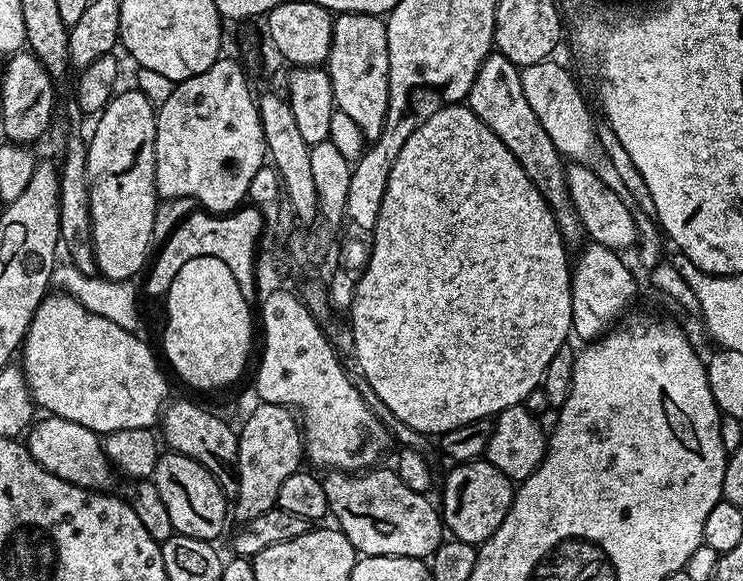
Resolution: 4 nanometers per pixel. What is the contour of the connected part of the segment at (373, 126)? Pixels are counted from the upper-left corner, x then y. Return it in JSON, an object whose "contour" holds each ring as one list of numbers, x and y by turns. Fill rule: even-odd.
{"contour":[[361,12,339,13,332,22,332,41,326,71,334,86,338,111,347,114,358,125,365,141,378,139,388,109,390,58,386,46,385,21,381,17]]}

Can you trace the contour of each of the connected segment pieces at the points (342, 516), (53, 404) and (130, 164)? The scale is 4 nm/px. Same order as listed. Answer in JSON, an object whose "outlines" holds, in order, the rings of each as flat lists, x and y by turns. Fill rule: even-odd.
{"outlines":[[[377,466,355,474,332,470,323,477,326,502,331,519,336,519,333,520,335,527,350,538,360,556,405,556,415,560,431,557,446,536,441,509,433,501,432,505,425,493,410,490,391,467,384,467]],[[45,296,30,322,22,345,22,367,32,403,37,409,45,408,43,411,47,415,78,422,78,426,86,426,97,434,151,429,152,423,161,419,169,399,168,380,151,346,136,336,135,331,122,329,111,320,92,313,72,296]],[[117,91,112,99,99,113,96,129,93,130,92,136,88,140,88,189,90,190,90,216,92,218,92,241,94,242,94,254,96,255,96,272,105,280,129,280,136,278,136,275,145,271,146,265,150,260,152,248,152,231,156,228,156,203,158,197,156,194,156,113,157,109,152,108,148,101,148,96,144,92,123,92]]]}

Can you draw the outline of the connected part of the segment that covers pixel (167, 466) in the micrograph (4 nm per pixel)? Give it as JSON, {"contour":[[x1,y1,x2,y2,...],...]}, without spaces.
{"contour":[[168,450,157,458,156,469,152,472,158,494,162,494,162,503,170,513,172,531,178,536,189,536,209,542,219,541,224,532,224,523,230,520,230,500,218,486,218,482,194,458]]}

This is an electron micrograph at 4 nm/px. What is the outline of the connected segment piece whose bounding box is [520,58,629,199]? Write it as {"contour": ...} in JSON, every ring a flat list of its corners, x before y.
{"contour":[[553,59,543,60,520,71,522,90,526,102,542,123,542,128,549,134,551,142,560,155,571,163,586,165,593,169,620,197,629,197,628,188,619,168,608,158,596,134,592,114,571,74]]}

